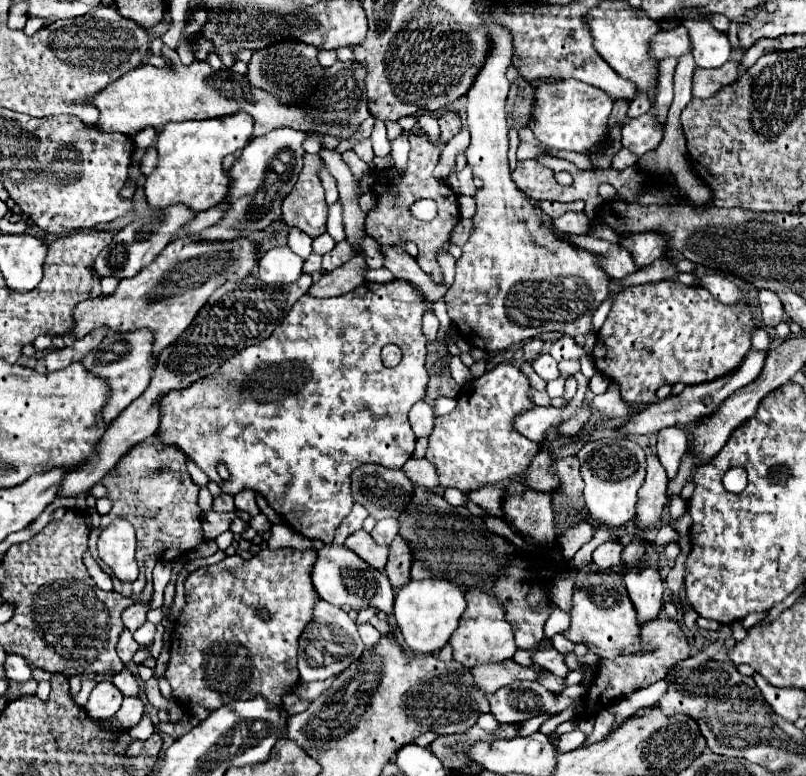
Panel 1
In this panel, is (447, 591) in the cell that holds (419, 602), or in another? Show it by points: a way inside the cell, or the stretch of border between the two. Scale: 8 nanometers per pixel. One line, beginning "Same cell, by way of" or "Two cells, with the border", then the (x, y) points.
Same cell, by way of (433, 597)

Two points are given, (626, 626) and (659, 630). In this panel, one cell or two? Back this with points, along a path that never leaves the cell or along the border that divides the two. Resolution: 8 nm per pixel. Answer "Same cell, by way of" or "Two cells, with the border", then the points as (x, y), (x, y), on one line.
Two cells, with the border (601, 658), (615, 659), (618, 655), (630, 654), (637, 650), (653, 650), (651, 644), (641, 644), (639, 640), (641, 626)

